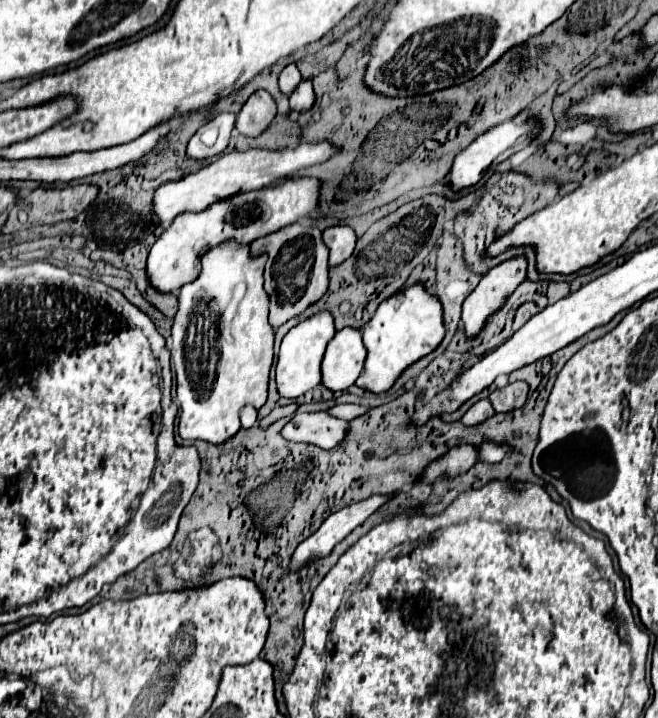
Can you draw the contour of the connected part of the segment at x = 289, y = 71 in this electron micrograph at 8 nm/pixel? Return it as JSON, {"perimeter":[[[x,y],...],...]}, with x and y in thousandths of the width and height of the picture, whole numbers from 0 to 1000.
{"perimeter":[[[447,88],[432,93],[432,99],[426,102],[426,124],[429,124],[429,130],[441,132],[450,124],[450,118],[456,118],[459,110],[462,107],[459,107],[459,102],[453,99],[453,93]]]}

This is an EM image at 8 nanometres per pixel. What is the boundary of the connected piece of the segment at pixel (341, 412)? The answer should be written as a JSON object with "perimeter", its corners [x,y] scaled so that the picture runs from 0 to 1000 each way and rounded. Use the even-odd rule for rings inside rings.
{"perimeter":[[[508,564],[505,570],[498,570],[498,575],[505,575],[514,584],[532,586],[532,584],[556,575],[556,567],[550,567],[550,564]]]}

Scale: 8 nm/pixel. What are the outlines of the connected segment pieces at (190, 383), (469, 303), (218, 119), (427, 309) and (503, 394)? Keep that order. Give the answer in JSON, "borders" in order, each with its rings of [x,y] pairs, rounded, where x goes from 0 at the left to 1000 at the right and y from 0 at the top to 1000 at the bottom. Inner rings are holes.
{"borders":[[[[343,336],[340,341],[325,341],[322,347],[316,347],[307,355],[307,377],[298,386],[298,391],[277,397],[274,408],[271,408],[271,433],[264,439],[264,450],[261,450],[261,503],[264,503],[264,517],[267,517],[267,556],[274,558],[274,589],[271,589],[271,603],[277,611],[310,611],[319,617],[337,617],[347,609],[353,609],[362,597],[365,597],[365,567],[368,564],[386,564],[389,570],[395,570],[404,558],[407,550],[407,522],[410,522],[410,511],[413,511],[413,500],[416,500],[416,458],[407,447],[407,408],[401,408],[401,364],[404,358],[383,358],[380,355],[380,344],[377,341],[356,341],[356,336]]],[[[787,355],[748,372],[733,386],[726,400],[702,425],[702,455],[711,469],[726,467],[739,442],[766,425],[769,414],[799,389],[799,375],[802,361]]],[[[331,157],[322,169],[307,174],[286,199],[286,219],[307,224],[340,213],[350,196],[350,185],[356,180],[356,169],[356,157]]],[[[641,394],[614,400],[608,408],[590,414],[590,419],[581,419],[568,442],[550,455],[559,497],[550,522],[541,528],[541,536],[562,542],[565,547],[590,545],[620,508],[657,492],[669,481],[669,475],[675,472],[672,436],[675,433],[669,416],[650,408]]],[[[784,531],[784,533],[775,533],[766,542],[754,542],[751,547],[745,547],[745,558],[748,558],[754,572],[769,575],[769,572],[793,567],[796,558],[799,558],[799,550],[802,550],[802,533]]]]}

